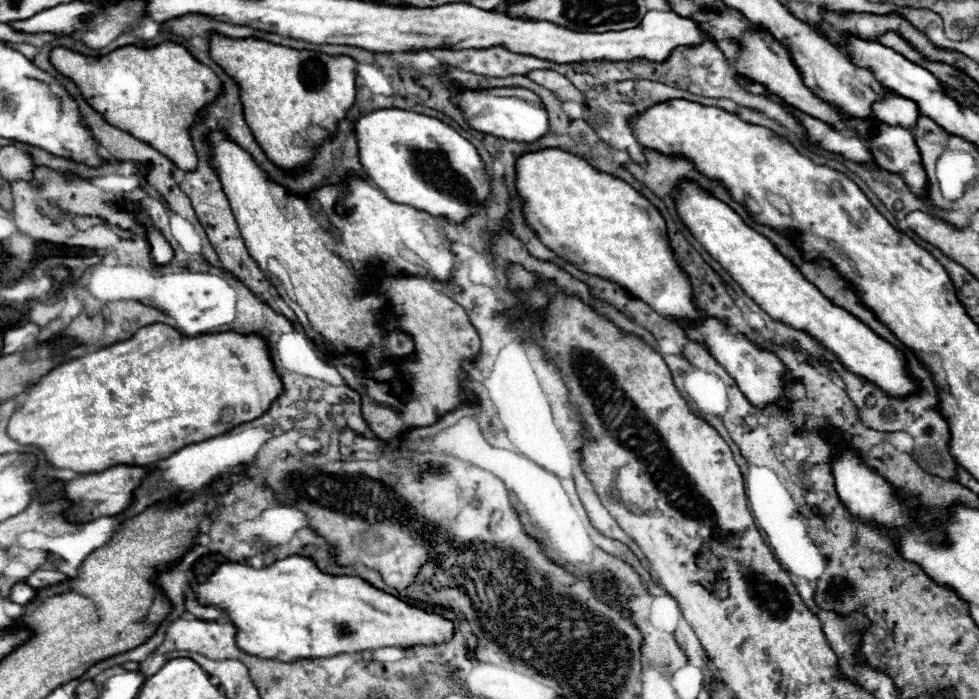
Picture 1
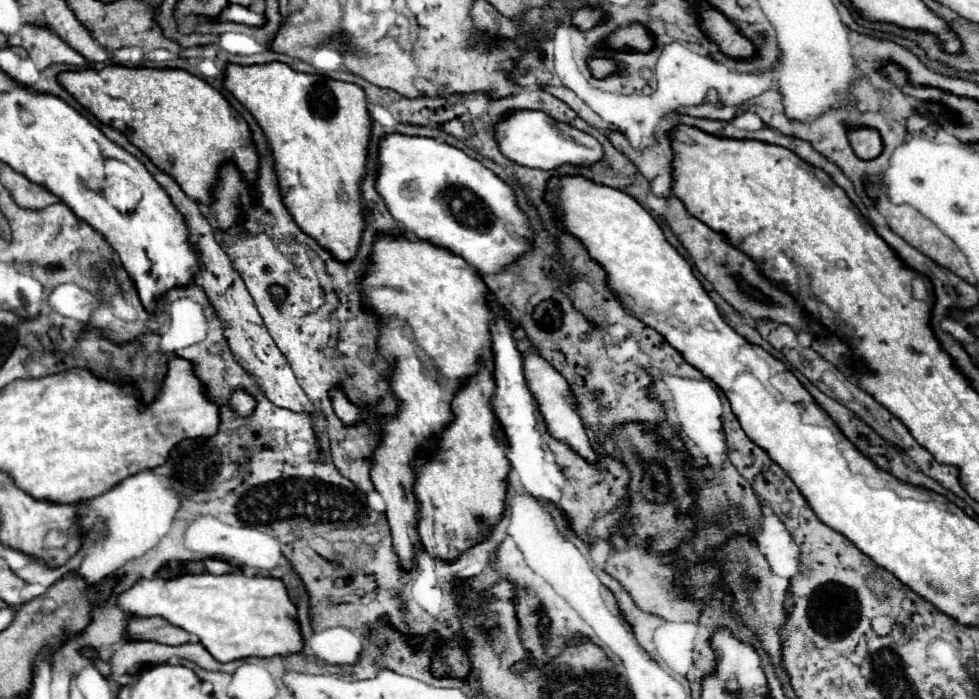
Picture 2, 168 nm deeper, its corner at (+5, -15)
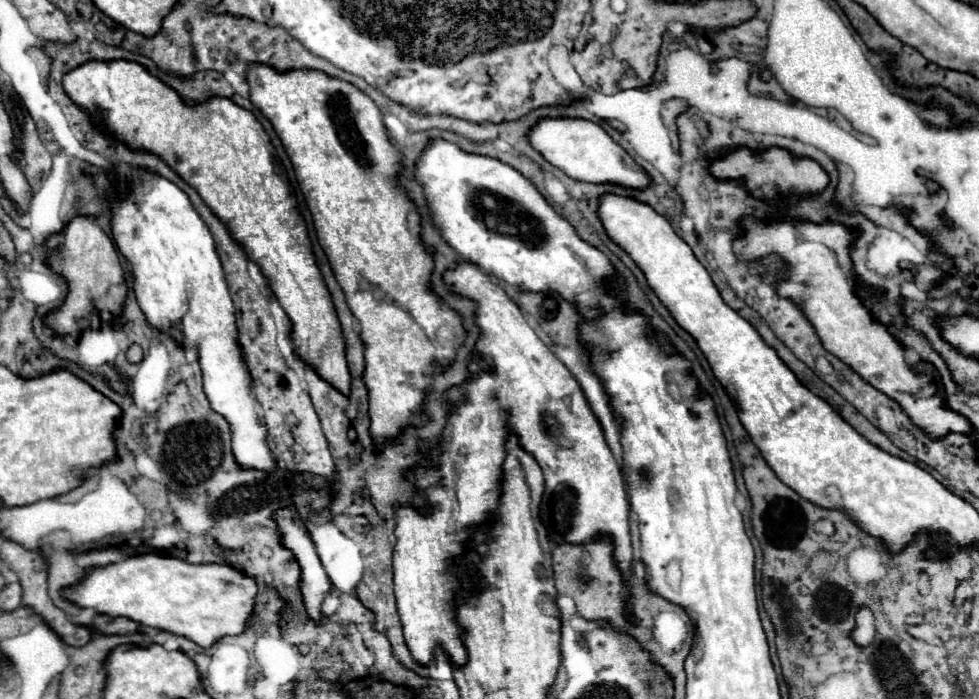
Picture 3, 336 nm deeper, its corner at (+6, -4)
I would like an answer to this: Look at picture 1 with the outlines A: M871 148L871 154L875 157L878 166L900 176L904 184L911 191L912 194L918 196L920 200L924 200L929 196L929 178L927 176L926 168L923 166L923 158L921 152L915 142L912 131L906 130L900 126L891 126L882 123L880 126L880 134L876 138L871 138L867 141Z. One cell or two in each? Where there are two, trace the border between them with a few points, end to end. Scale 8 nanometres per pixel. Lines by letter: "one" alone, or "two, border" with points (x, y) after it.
A: one

